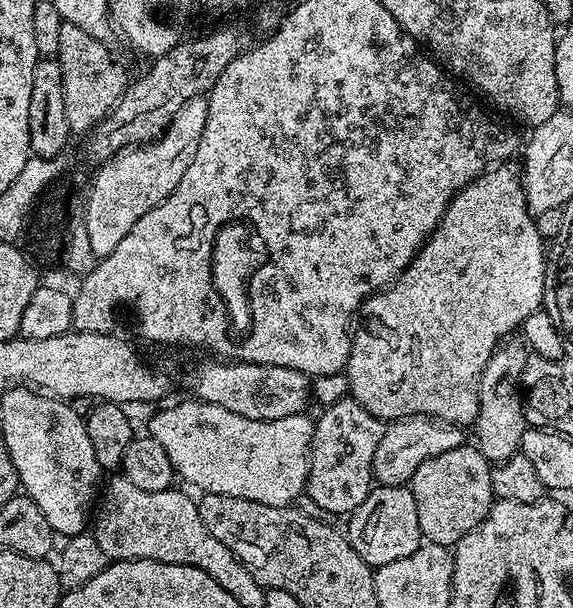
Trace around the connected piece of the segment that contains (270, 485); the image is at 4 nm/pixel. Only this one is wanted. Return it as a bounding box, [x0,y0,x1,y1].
[147,399,314,508]

